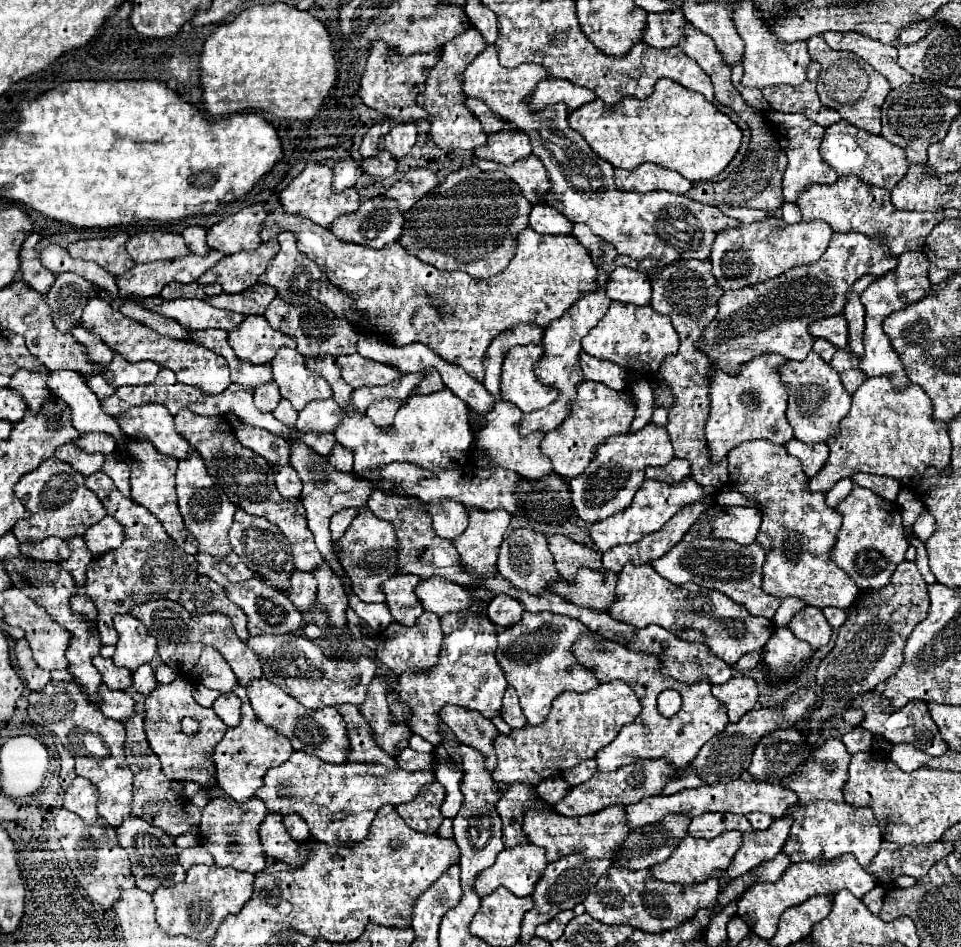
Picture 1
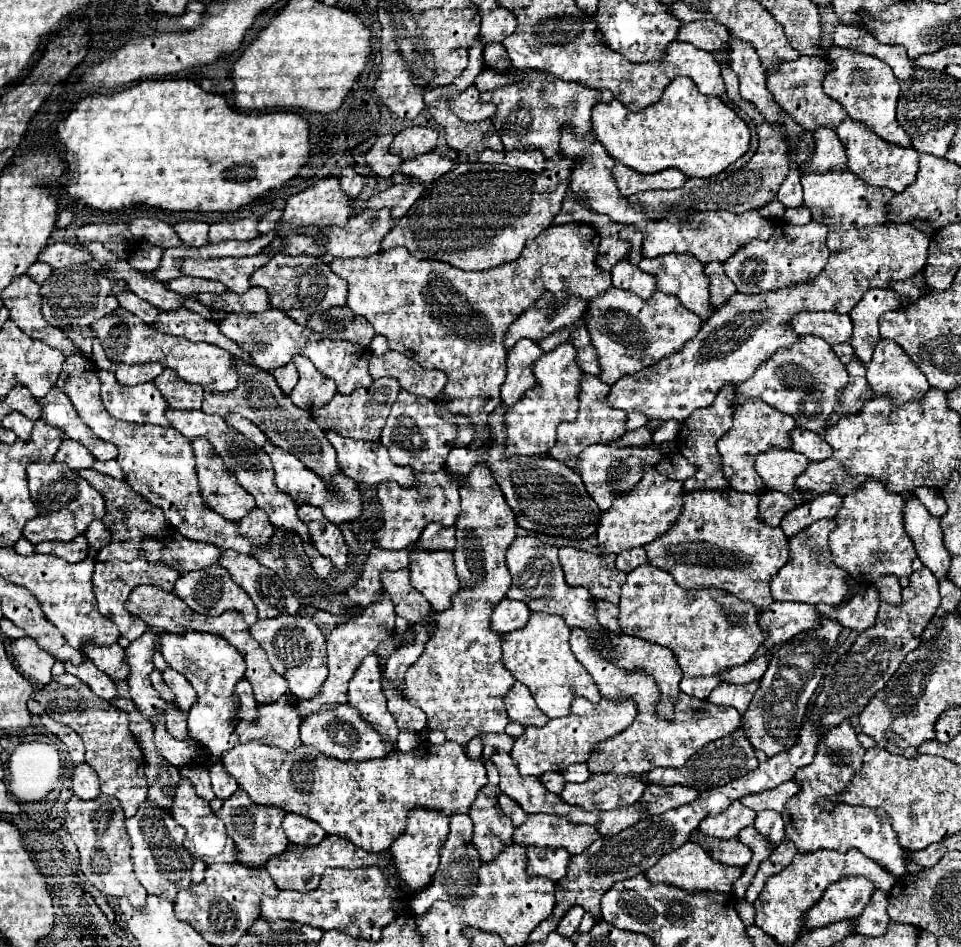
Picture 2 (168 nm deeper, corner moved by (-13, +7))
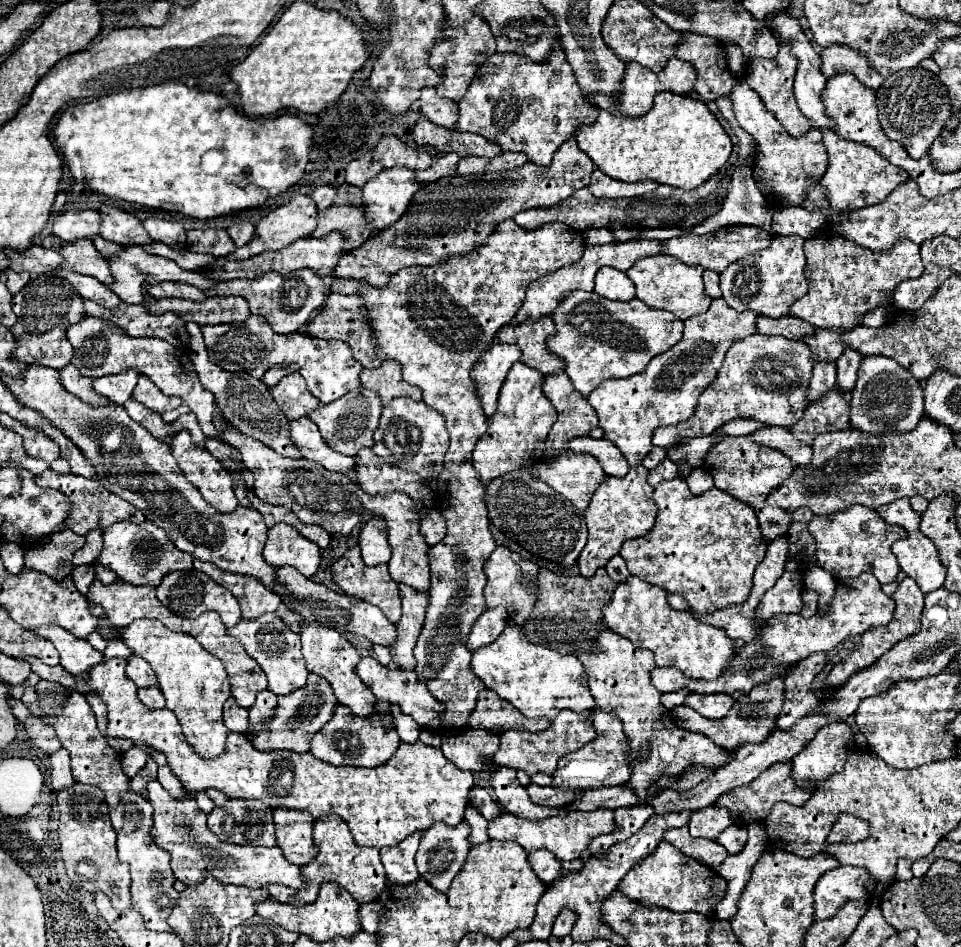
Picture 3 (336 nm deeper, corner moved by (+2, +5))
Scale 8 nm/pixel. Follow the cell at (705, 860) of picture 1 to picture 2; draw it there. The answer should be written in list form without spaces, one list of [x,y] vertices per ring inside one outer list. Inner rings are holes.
[[[687,840],[681,848],[665,854],[659,858],[659,862],[645,870],[647,880],[651,882],[665,882],[665,884],[673,884],[679,886],[687,892],[705,892],[705,890],[715,890],[715,892],[731,892],[731,884],[741,876],[743,868],[737,866],[723,866],[721,862],[715,862],[711,858],[711,852],[705,850],[699,842],[691,842]]]

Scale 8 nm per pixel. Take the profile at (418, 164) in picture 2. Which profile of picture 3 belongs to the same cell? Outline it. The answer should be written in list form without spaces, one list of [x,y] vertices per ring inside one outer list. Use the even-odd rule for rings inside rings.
[[[452,152],[452,154],[444,154],[440,156],[438,160],[432,162],[432,166],[428,170],[422,170],[422,172],[416,172],[416,180],[420,184],[428,184],[428,182],[436,182],[444,176],[452,176],[456,172],[456,164],[458,164],[458,156]]]

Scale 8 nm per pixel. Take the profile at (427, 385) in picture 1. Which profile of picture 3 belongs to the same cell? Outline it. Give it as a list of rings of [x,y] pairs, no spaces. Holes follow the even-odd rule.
[[[386,360],[376,370],[364,370],[360,374],[360,380],[364,388],[370,388],[380,396],[382,406],[388,406],[390,400],[398,396],[410,396],[414,400],[422,400],[420,388],[402,380],[400,364],[396,360]]]

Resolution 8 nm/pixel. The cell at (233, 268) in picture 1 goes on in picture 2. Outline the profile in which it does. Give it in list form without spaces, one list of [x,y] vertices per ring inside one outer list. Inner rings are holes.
[[[263,248],[259,254],[255,256],[243,256],[243,258],[211,258],[211,260],[185,260],[181,264],[183,274],[187,276],[197,276],[197,278],[209,278],[209,280],[219,280],[221,284],[225,284],[231,292],[243,294],[251,288],[251,274],[265,266],[263,262],[263,252],[267,252],[267,248]]]

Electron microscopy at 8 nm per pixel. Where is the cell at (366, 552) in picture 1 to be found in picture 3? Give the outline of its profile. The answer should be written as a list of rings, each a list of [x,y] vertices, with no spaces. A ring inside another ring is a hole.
[[[310,674],[308,684],[302,690],[296,690],[278,698],[276,712],[270,724],[264,724],[264,728],[256,728],[256,740],[250,740],[250,742],[254,744],[256,750],[262,750],[262,752],[290,750],[290,752],[304,754],[308,752],[310,740],[312,740],[312,736],[306,736],[306,734],[316,734],[332,718],[334,706],[336,706],[336,698],[334,698],[332,686],[320,676]],[[274,734],[286,734],[286,736],[274,736]]]

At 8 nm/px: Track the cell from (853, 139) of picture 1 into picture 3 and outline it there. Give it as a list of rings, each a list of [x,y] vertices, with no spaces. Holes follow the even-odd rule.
[[[822,130],[822,134],[824,134],[824,146],[828,150],[828,158],[830,158],[822,184],[826,186],[826,196],[830,200],[832,212],[860,210],[866,206],[880,204],[898,184],[908,180],[908,174],[902,168],[890,164],[886,158],[874,152],[874,148],[860,142],[842,140],[830,130]]]

